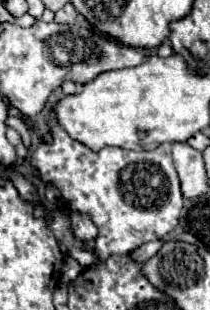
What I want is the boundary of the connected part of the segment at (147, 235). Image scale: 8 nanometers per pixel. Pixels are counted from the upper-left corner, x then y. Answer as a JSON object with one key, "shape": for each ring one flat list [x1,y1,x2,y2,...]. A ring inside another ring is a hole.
{"shape":[[51,113,49,129,51,129,53,143,49,145,41,143,31,155,31,165,35,165,41,171,41,179,45,183,51,183,59,189,63,203,65,207,69,207,69,211,77,211,91,217,91,221,99,229,99,235,95,239,95,253,101,259,109,259,111,255,127,255,129,251,137,249,147,241,163,239,169,231,177,227,179,213,183,209,183,195,171,159,171,143,161,143,153,151,127,151,121,147,105,147,99,153,93,153,83,143,73,141,57,125,53,113]]}

